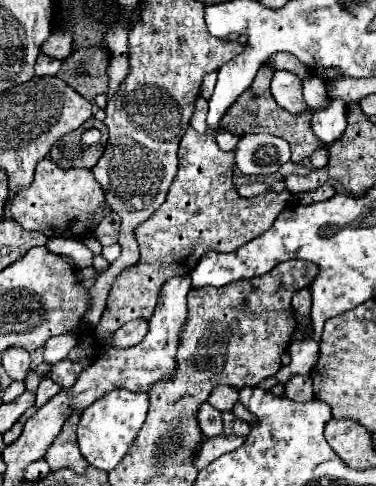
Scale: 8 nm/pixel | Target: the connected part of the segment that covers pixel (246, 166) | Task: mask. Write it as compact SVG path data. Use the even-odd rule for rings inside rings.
M242 135L234 153L244 175L270 175L290 161L290 145L274 135Z

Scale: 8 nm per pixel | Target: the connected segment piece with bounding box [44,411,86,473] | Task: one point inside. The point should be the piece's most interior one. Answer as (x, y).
(64, 452)

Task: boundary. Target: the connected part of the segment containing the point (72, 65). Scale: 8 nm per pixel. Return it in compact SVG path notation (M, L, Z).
M100 47L76 49L62 61L60 79L92 101L96 95L108 91L108 61L108 51Z

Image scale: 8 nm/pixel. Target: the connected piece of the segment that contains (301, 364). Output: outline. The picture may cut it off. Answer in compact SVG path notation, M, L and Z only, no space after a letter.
M308 339L308 343L294 343L290 365L280 367L280 371L276 373L278 383L284 385L294 375L308 375L318 361L318 345L320 345L320 339Z

